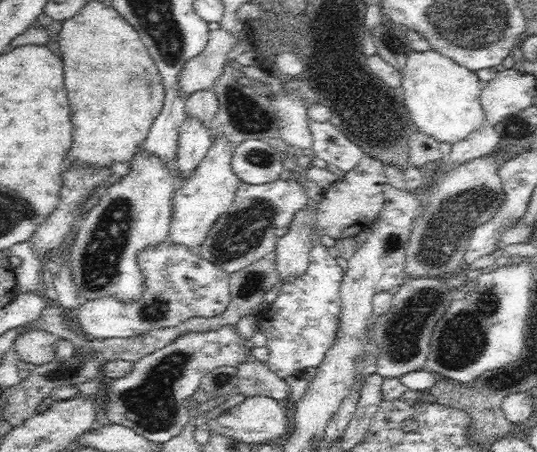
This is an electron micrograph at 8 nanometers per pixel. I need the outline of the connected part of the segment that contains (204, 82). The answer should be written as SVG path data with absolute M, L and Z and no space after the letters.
M222 27L210 30L204 52L185 63L179 73L180 93L189 98L193 92L213 88L215 81L229 63L228 54L236 44L237 37Z

